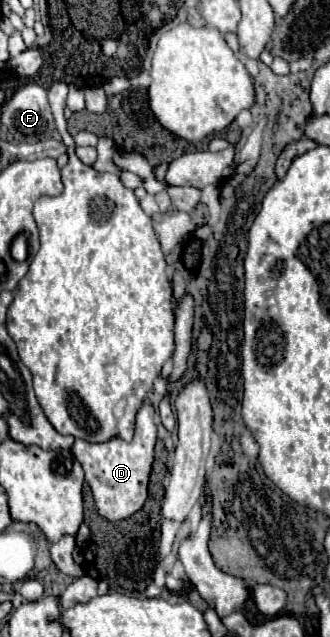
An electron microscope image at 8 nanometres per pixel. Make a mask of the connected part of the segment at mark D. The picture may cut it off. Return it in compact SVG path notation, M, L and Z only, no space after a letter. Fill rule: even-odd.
M143 402L143 406L137 412L135 434L131 442L125 442L121 438L111 438L109 442L91 444L91 442L77 438L71 448L75 458L85 470L85 480L93 490L93 498L95 498L99 514L111 522L129 518L147 500L147 484L149 484L149 472L153 464L153 448L157 442L157 424L153 420L153 414L155 414L153 406L149 402Z

